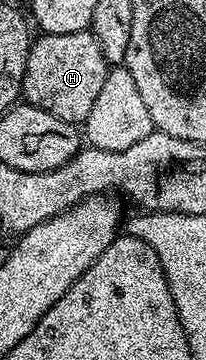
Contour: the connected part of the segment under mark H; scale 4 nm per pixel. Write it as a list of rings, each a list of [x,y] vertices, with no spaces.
[[[88,29],[70,35],[46,33],[37,38],[28,47],[23,100],[63,121],[82,123],[90,115],[110,68],[98,39]]]

